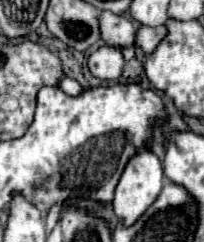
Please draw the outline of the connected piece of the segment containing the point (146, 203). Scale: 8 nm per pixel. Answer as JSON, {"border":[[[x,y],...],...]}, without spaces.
{"border":[[[142,150],[126,164],[114,192],[114,214],[124,226],[132,226],[158,198],[164,186],[162,164],[152,150]]]}

